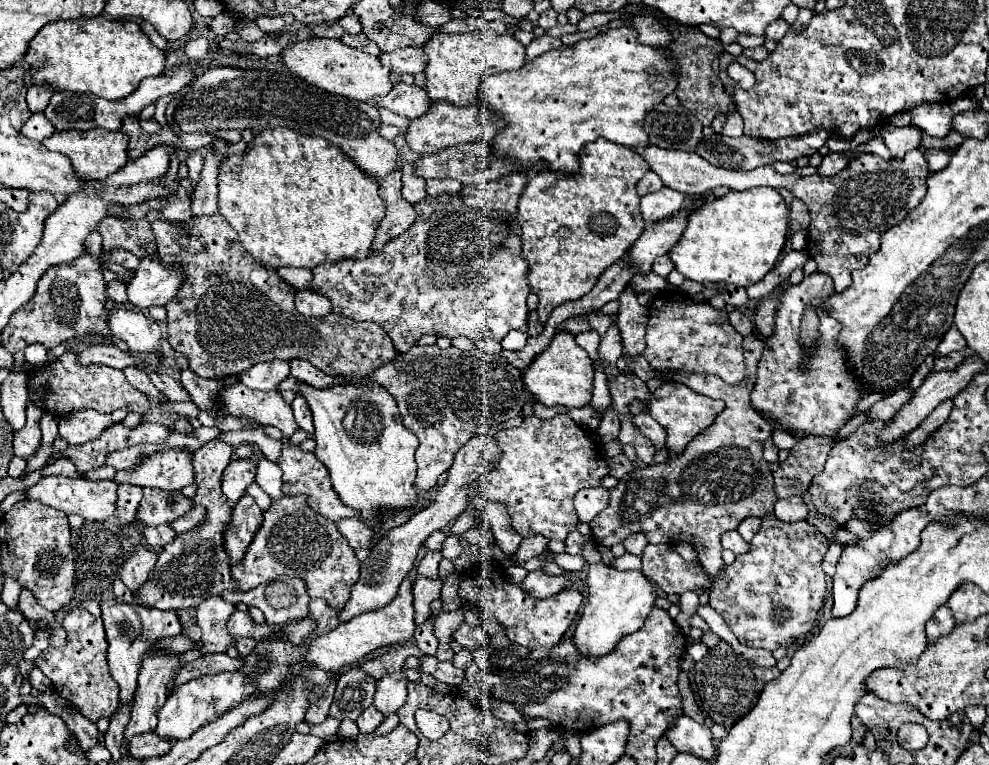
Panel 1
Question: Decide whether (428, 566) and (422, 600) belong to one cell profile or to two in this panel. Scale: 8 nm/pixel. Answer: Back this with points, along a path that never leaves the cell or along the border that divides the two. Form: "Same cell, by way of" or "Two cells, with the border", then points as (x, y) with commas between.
Two cells, with the border (418, 575), (428, 577), (429, 579), (436, 579), (439, 577)

